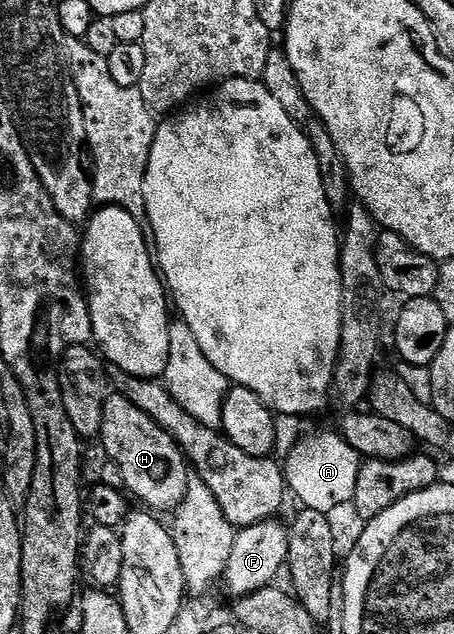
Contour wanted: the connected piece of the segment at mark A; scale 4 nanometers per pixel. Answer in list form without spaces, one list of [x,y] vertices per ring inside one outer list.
[[[322,432],[302,439],[290,452],[287,462],[284,462],[285,482],[289,491],[302,502],[305,509],[319,511],[327,515],[333,508],[353,501],[356,490],[356,480],[358,478],[362,457],[347,443],[345,437],[339,433]]]

